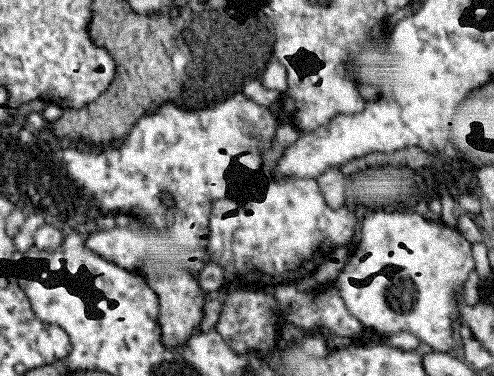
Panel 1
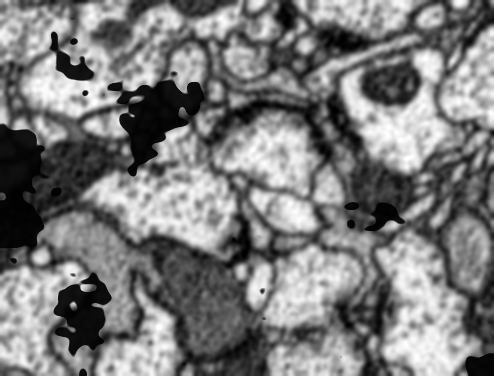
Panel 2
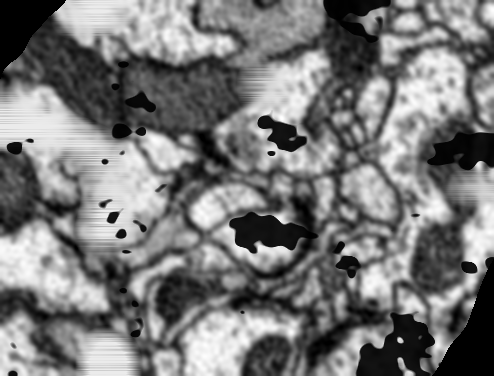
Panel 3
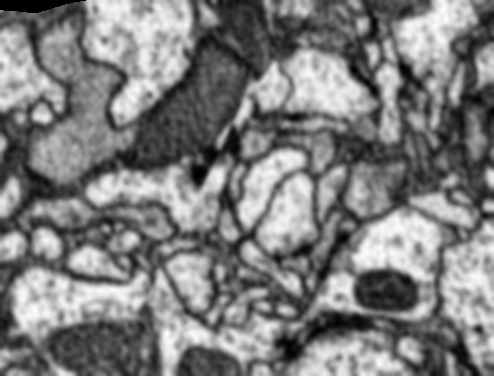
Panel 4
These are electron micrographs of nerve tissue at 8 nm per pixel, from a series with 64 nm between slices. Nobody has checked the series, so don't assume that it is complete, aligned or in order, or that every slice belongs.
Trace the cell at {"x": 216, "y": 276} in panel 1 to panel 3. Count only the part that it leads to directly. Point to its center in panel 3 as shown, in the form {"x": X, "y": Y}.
{"x": 347, "y": 212}

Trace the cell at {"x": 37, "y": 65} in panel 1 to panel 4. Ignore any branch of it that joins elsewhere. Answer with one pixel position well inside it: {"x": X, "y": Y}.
{"x": 17, "y": 81}

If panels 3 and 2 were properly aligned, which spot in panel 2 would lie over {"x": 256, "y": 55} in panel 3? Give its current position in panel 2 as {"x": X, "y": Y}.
{"x": 127, "y": 247}

